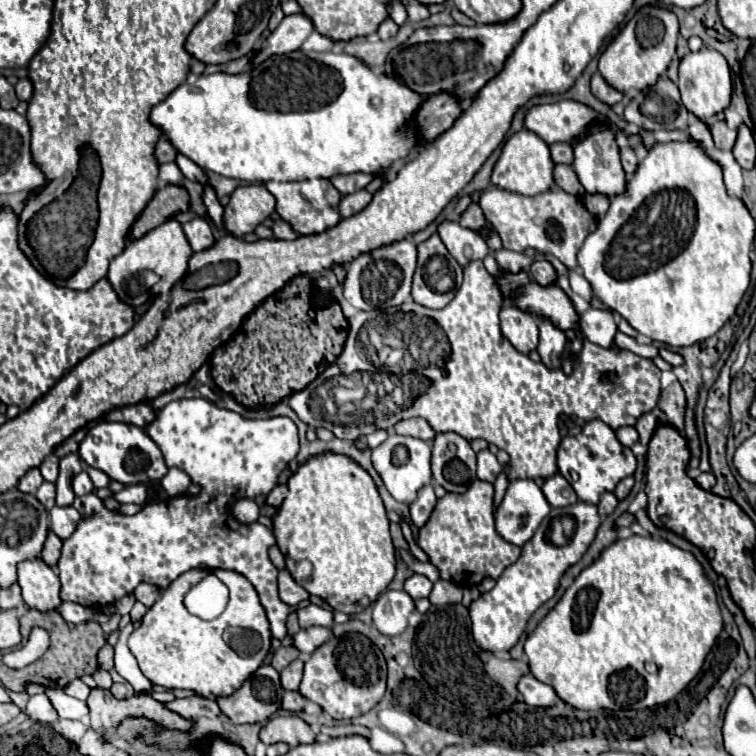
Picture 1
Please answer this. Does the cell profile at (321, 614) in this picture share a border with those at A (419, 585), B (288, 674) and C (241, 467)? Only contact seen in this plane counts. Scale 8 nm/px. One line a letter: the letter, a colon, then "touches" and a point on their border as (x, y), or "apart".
A: apart
B: apart
C: touches (302, 604)

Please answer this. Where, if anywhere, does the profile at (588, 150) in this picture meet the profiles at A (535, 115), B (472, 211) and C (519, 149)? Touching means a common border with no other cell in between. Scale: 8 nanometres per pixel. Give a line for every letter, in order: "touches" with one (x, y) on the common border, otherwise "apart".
A: touches (585, 132)
B: apart
C: apart

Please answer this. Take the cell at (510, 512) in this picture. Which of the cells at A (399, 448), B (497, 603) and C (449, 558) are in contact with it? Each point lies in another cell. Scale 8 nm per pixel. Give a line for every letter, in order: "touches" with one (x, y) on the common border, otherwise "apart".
A: apart
B: touches (537, 528)
C: touches (501, 535)

